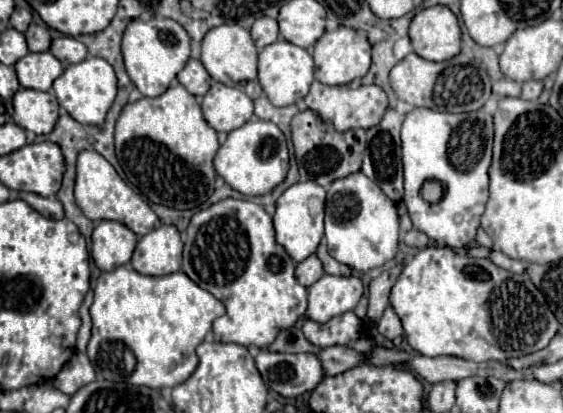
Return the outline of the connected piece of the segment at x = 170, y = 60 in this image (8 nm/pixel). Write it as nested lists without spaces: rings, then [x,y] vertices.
[[[151,17],[149,21],[141,21],[141,19],[129,21],[129,29],[125,29],[125,37],[121,43],[123,61],[125,61],[129,79],[145,97],[159,97],[161,93],[165,93],[169,83],[187,63],[189,51],[191,51],[189,43],[191,43],[191,37],[173,19]]]

